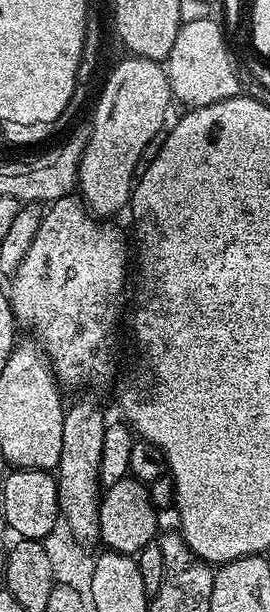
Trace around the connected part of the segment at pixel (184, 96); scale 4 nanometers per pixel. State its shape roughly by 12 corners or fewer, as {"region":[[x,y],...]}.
{"region":[[190,20],[164,61],[187,109],[239,95],[227,33]]}

